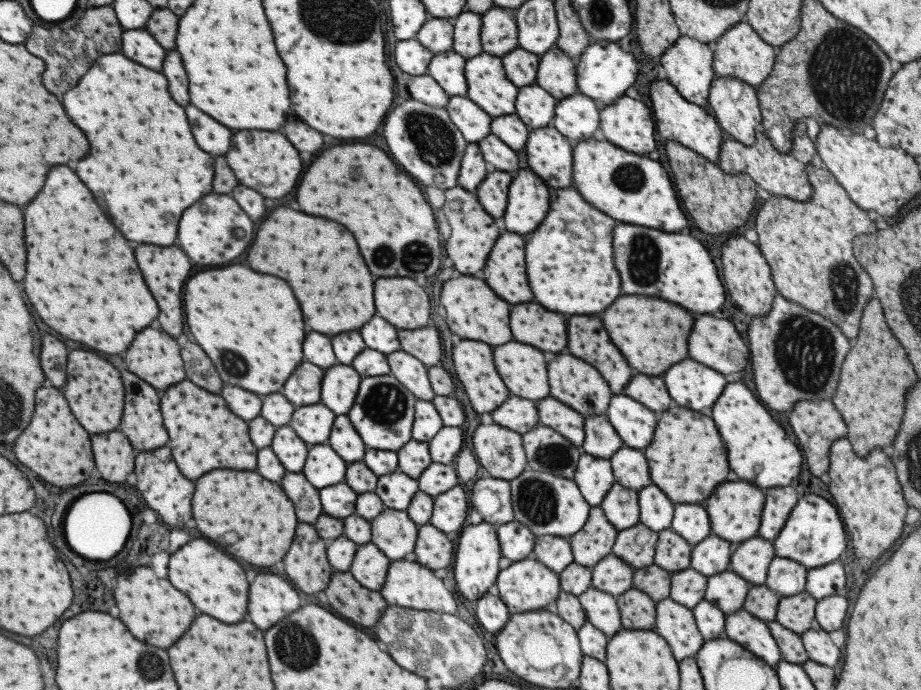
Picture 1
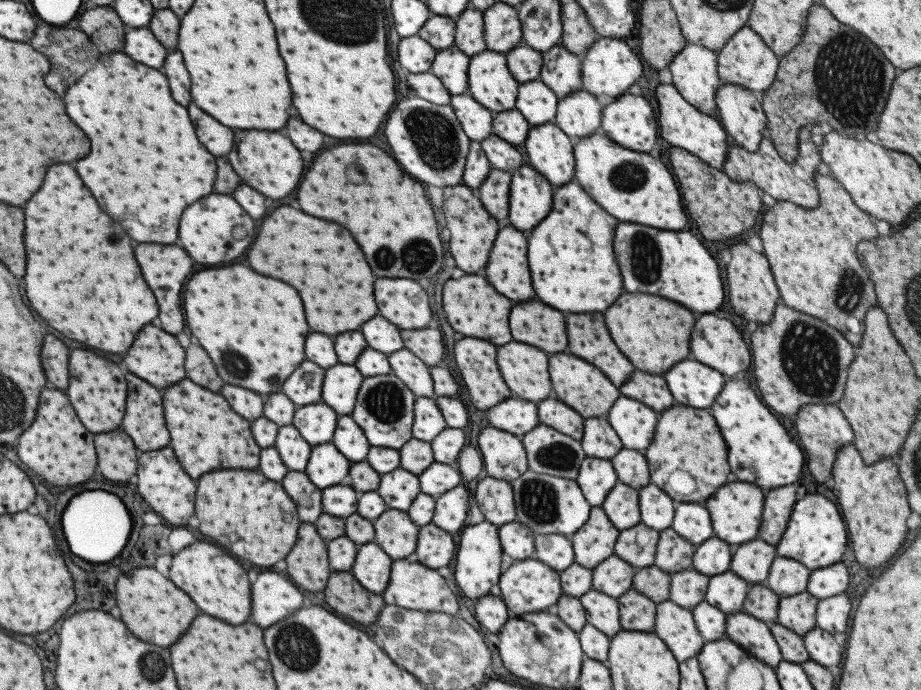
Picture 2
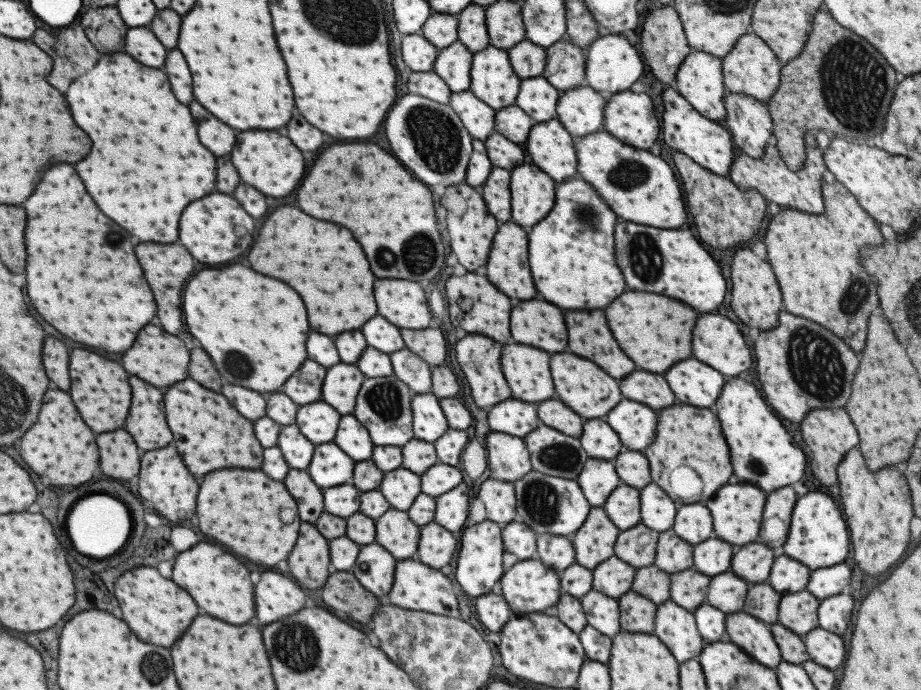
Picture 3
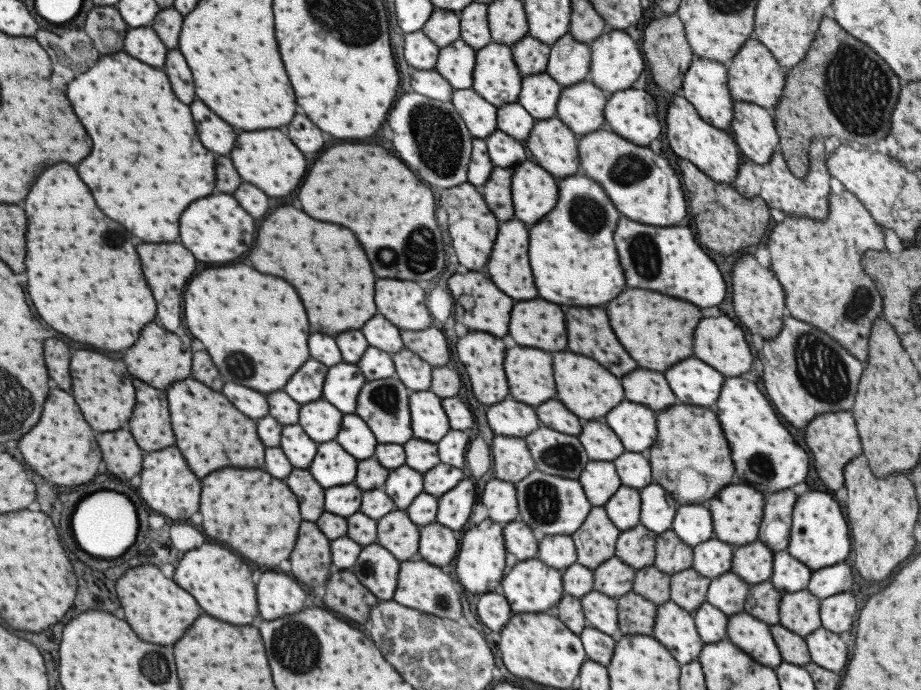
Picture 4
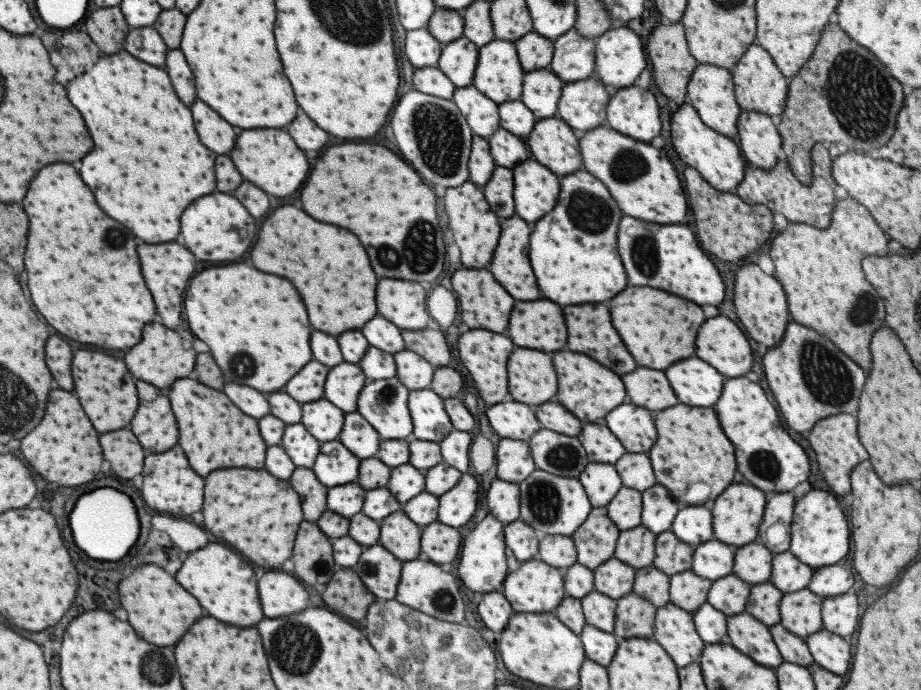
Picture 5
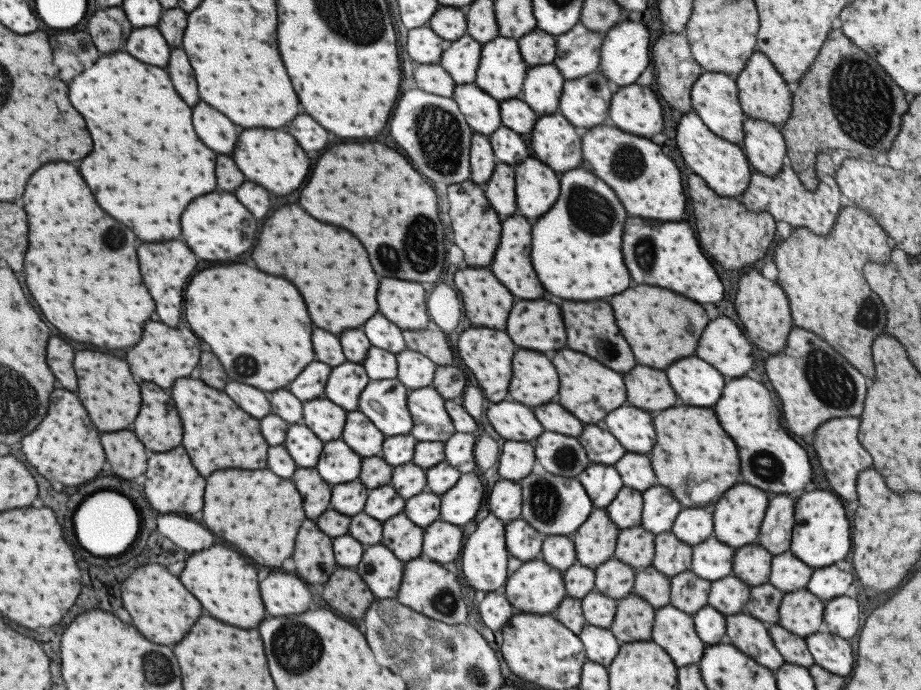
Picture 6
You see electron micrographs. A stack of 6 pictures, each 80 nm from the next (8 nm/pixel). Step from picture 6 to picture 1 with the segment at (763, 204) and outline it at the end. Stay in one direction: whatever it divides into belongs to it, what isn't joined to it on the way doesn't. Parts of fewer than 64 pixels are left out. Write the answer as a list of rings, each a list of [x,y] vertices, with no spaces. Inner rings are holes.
[[[801,120],[793,121],[791,136],[791,148],[785,154],[772,147],[770,140],[760,128],[757,129],[754,143],[751,146],[745,146],[725,136],[720,146],[716,164],[725,174],[748,174],[753,179],[753,183],[759,185],[759,188],[763,188],[772,196],[805,202],[812,195],[812,186],[808,182],[806,166],[810,164],[816,148],[814,143],[807,137],[805,123]]]

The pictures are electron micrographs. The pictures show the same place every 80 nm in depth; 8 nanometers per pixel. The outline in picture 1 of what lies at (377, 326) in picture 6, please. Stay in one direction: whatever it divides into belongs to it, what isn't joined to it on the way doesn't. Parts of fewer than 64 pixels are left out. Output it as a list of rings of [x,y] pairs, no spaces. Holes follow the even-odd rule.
[[[373,316],[369,322],[365,322],[365,326],[359,328],[359,334],[367,348],[377,350],[381,354],[388,355],[389,352],[395,352],[399,348],[395,328],[389,326],[383,318]]]

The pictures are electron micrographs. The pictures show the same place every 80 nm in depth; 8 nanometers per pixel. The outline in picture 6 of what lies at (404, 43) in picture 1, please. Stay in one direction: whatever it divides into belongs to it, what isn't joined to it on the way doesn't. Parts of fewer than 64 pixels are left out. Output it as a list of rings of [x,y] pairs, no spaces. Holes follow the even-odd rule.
[[[423,25],[409,29],[405,46],[411,60],[423,64],[438,63],[445,44],[428,25]]]

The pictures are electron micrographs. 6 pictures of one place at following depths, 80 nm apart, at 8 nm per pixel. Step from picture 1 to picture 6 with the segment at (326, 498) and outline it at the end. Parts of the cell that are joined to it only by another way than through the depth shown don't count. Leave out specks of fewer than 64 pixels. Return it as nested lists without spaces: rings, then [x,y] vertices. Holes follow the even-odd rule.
[[[359,480],[333,485],[331,486],[329,506],[341,514],[352,517],[363,510],[368,491]]]

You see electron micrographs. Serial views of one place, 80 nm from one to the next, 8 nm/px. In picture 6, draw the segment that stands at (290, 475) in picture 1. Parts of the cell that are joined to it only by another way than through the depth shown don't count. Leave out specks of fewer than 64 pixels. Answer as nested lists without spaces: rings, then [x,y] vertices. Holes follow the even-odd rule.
[[[314,467],[297,468],[293,474],[293,484],[303,498],[307,518],[317,518],[330,504],[331,486],[317,474]]]

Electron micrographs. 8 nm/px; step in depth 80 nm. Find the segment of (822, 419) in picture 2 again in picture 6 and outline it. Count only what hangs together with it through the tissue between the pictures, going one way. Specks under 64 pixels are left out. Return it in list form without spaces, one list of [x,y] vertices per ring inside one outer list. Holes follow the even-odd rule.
[[[831,418],[820,424],[807,439],[817,453],[820,466],[825,472],[826,482],[829,482],[829,486],[837,492],[837,496],[841,496],[843,502],[857,498],[855,494],[857,475],[862,470],[872,467],[870,454],[860,446],[859,423],[858,418]]]

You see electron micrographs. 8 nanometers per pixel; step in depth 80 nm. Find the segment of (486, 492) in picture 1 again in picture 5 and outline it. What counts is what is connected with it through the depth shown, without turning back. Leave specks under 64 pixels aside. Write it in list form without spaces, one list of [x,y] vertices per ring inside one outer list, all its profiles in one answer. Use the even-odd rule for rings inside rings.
[[[494,479],[485,494],[485,506],[497,522],[507,524],[519,516],[519,487],[516,483]]]

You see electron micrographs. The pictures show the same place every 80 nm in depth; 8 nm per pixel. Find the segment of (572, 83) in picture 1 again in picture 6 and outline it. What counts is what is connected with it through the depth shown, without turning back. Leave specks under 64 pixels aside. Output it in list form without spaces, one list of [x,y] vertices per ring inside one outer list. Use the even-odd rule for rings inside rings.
[[[577,21],[567,32],[555,37],[556,53],[552,63],[561,71],[564,80],[584,77],[599,70],[601,40],[604,35],[587,30]]]

